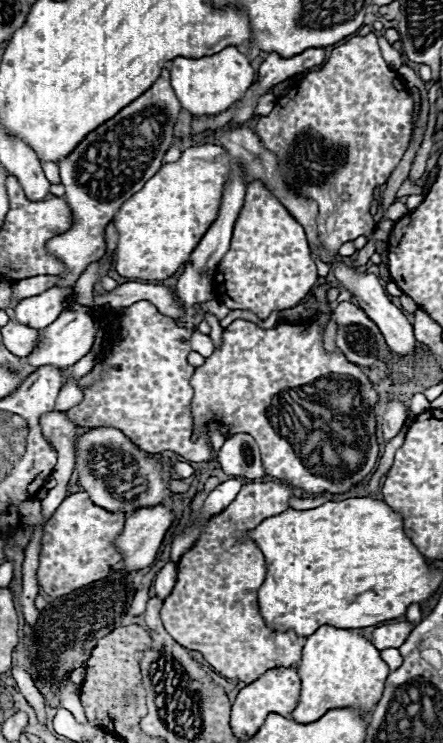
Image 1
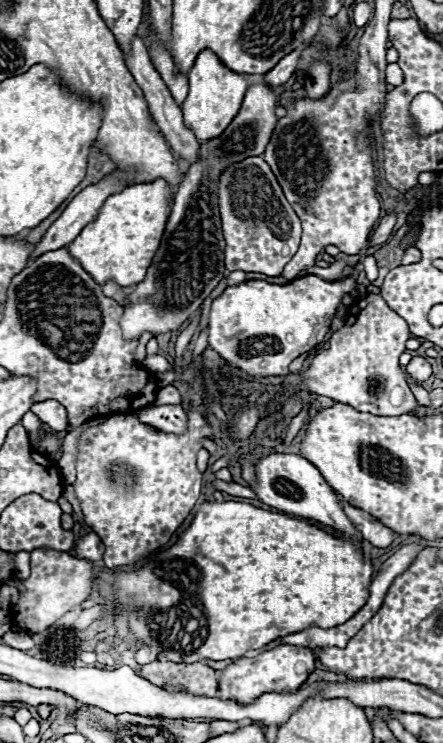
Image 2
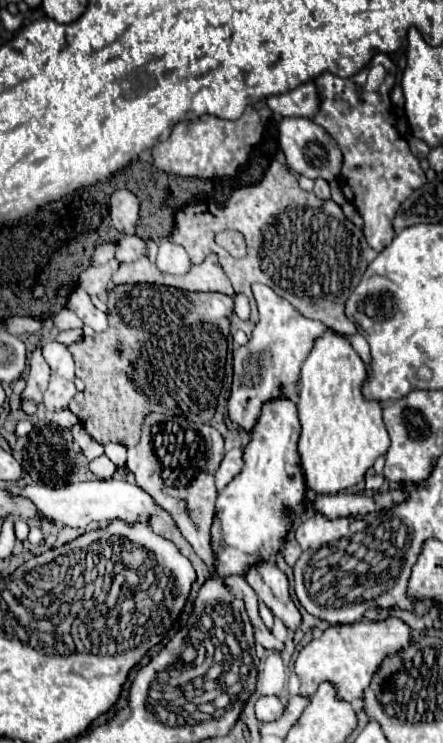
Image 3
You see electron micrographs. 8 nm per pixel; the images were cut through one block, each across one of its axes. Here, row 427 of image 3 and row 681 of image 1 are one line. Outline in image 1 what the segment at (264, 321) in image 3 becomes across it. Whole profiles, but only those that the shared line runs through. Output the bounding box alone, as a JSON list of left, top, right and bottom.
[160,482,302,684]

